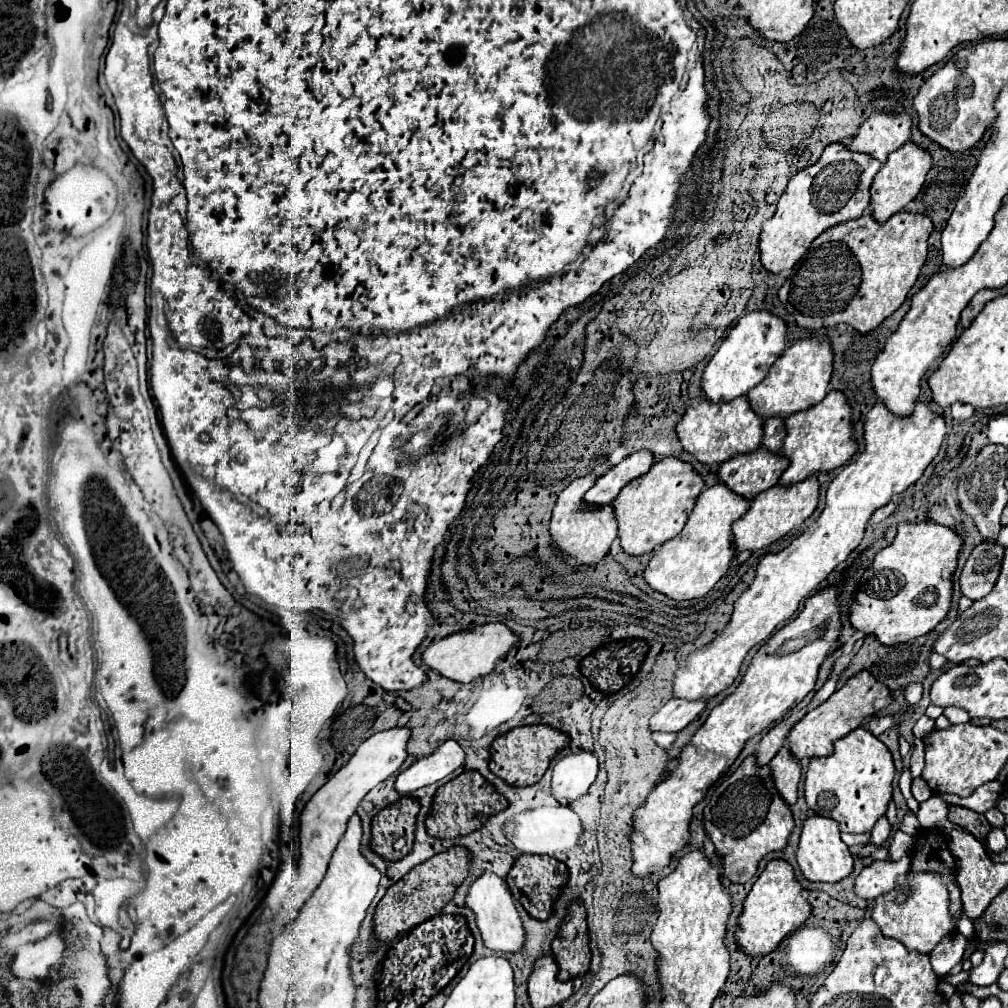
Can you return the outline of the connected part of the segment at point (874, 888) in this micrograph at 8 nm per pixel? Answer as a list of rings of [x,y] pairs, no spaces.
[[[909,855],[901,857],[899,861],[873,861],[859,873],[855,881],[855,893],[861,899],[877,899],[885,895],[885,891],[891,891],[895,887],[895,881],[901,875],[907,875],[909,863]]]

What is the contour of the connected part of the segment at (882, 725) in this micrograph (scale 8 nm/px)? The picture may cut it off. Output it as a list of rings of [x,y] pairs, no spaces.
[[[873,717],[865,727],[871,731],[871,733],[875,733],[875,735],[881,735],[883,731],[887,731],[887,729],[891,729],[891,725],[893,725],[893,719],[891,717],[881,717],[881,719],[877,719],[877,717]]]

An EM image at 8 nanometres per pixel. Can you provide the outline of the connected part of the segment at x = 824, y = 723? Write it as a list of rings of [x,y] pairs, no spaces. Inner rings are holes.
[[[861,671],[855,677],[851,677],[841,689],[837,689],[825,703],[821,703],[817,709],[809,711],[795,727],[789,731],[789,749],[797,759],[803,757],[825,757],[833,753],[833,743],[853,729],[865,725],[877,711],[885,709],[893,703],[893,693],[889,687],[873,679],[869,671]]]

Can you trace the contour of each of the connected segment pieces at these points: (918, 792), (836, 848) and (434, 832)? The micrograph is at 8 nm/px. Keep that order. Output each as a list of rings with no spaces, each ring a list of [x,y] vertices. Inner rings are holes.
[[[921,777],[913,779],[911,791],[919,803],[926,801],[933,795],[933,791],[931,791],[930,787]]]
[[[813,815],[805,819],[799,849],[797,849],[797,861],[803,871],[803,875],[809,881],[825,881],[825,883],[839,883],[845,877],[853,873],[853,857],[849,853],[849,847],[839,837],[839,827],[833,819],[825,819],[821,815]]]
[[[463,773],[437,791],[433,809],[425,821],[427,833],[437,839],[455,839],[469,835],[495,813],[503,811],[507,805],[507,799],[481,773]]]

